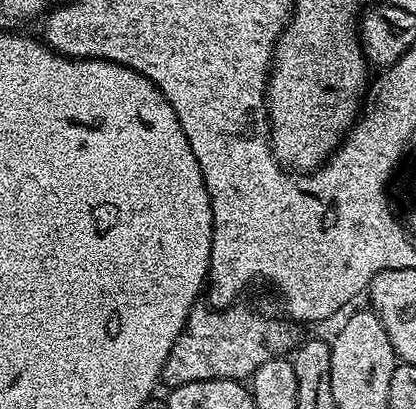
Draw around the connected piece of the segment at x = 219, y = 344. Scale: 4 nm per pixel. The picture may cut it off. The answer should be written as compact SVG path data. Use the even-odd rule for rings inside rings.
M205 304L194 306L183 332L163 364L161 382L167 384L166 387L216 378L249 380L259 367L267 364L267 360L286 357L298 345L298 327L292 321L284 317L272 318L241 305L224 308L210 308Z

